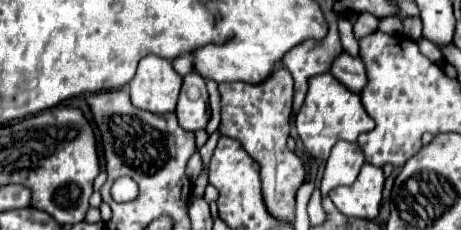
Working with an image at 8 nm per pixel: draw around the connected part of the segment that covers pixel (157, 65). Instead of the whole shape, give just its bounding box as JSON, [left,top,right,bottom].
[129,55,181,113]

